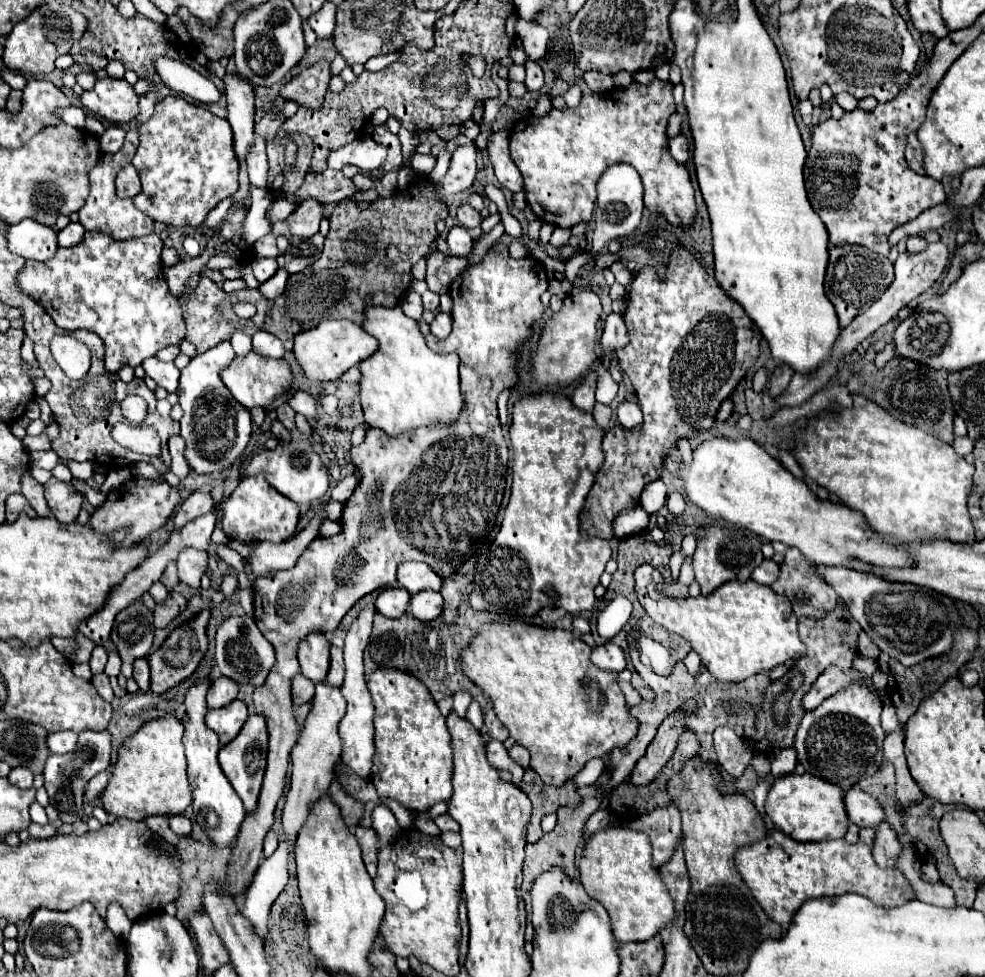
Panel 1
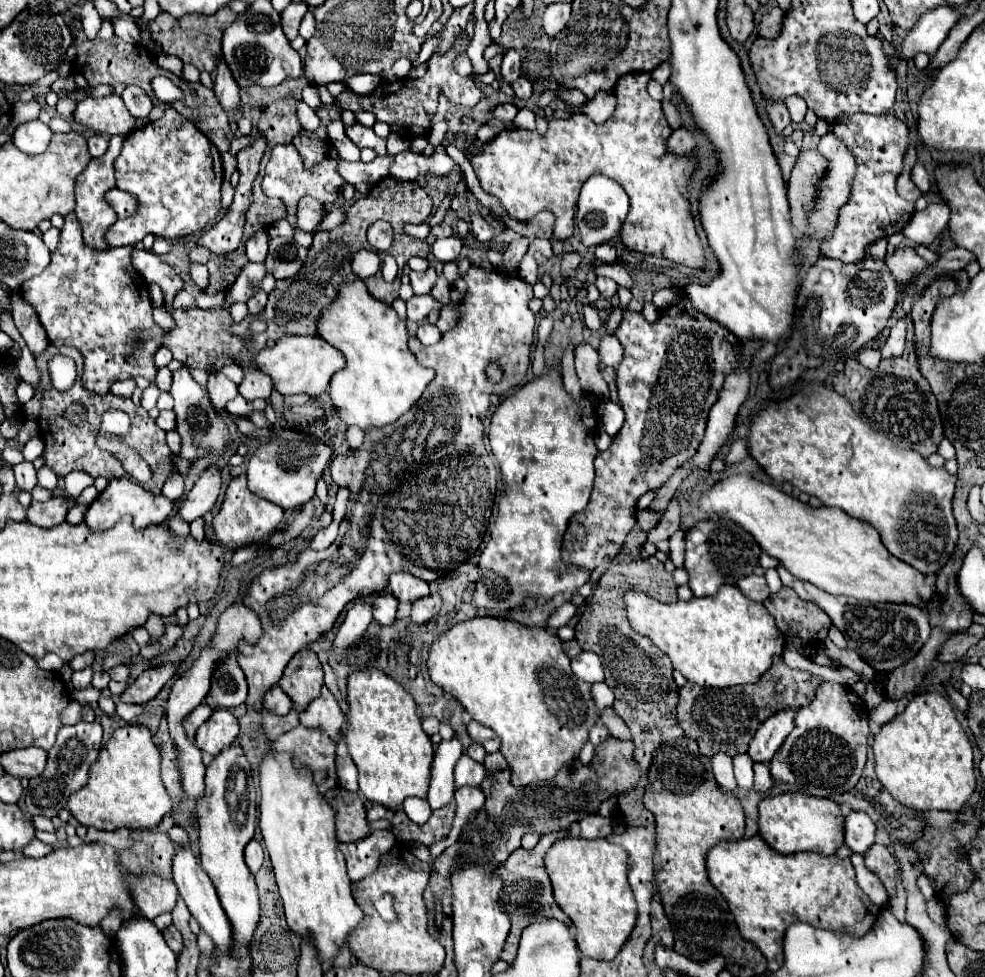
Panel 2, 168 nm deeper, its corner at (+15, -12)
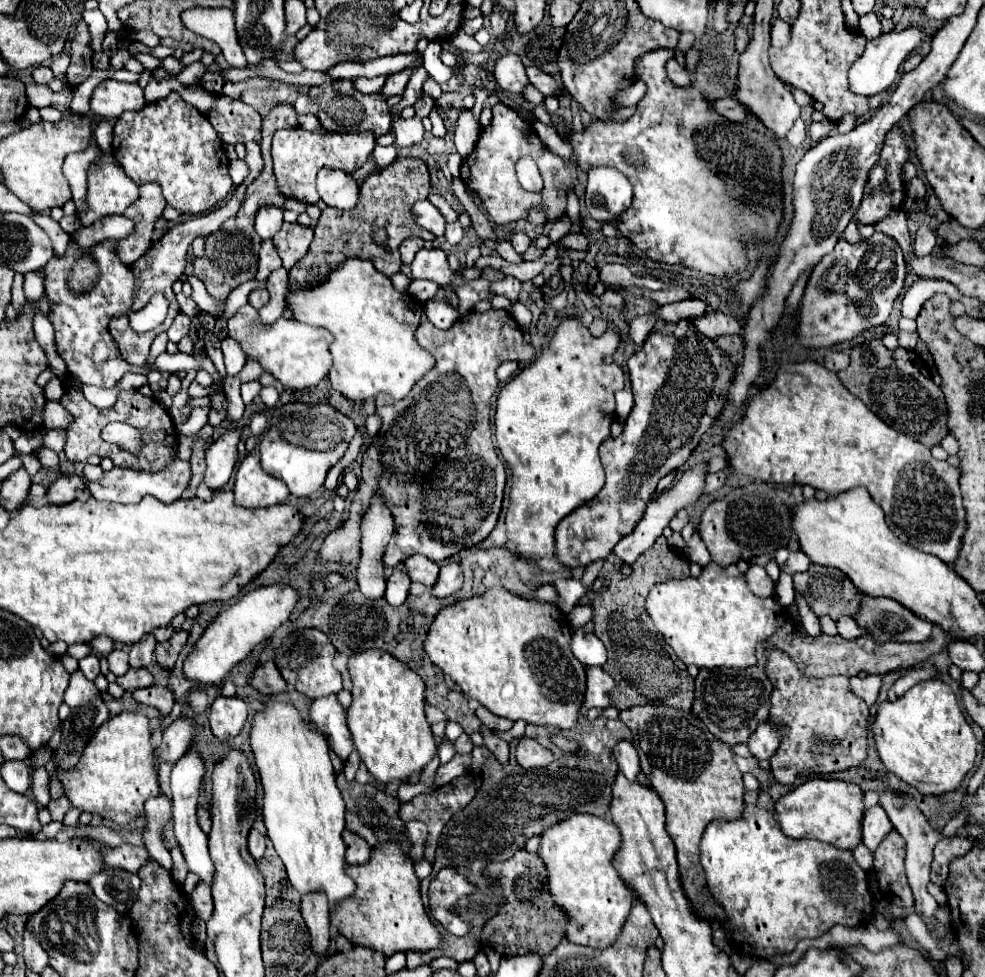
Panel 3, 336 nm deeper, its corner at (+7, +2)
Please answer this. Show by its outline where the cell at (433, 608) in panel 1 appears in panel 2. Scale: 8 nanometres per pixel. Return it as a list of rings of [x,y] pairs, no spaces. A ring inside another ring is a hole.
[[[430,594],[430,596],[420,598],[420,600],[416,600],[416,602],[412,604],[412,612],[410,612],[408,618],[410,618],[410,622],[414,622],[414,624],[424,624],[424,622],[428,622],[430,618],[434,618],[434,616],[438,614],[440,606],[442,606],[440,596],[438,596],[438,594]]]

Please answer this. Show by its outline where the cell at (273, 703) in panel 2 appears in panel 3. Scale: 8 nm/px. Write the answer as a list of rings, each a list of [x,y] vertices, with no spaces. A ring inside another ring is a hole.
[[[272,660],[268,662],[258,662],[254,674],[252,674],[252,680],[250,684],[262,692],[262,694],[268,694],[268,696],[274,696],[274,694],[280,694],[286,690],[286,680],[280,676],[278,668],[274,666]]]

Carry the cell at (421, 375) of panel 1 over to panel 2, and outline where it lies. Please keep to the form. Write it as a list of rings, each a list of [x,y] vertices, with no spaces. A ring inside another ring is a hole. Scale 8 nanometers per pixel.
[[[362,280],[346,282],[340,286],[336,302],[328,306],[318,320],[318,336],[324,338],[328,344],[336,346],[346,358],[346,368],[336,372],[330,380],[330,398],[336,406],[338,416],[346,422],[346,426],[358,426],[360,430],[366,432],[370,428],[384,428],[396,422],[420,400],[422,392],[436,376],[434,368],[420,366],[414,354],[408,350],[406,322],[396,316],[392,306],[372,298]]]

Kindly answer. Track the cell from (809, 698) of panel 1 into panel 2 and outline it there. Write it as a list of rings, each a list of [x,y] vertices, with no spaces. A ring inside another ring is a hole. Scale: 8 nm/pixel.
[[[780,710],[780,714],[774,714],[768,718],[756,732],[754,740],[750,742],[750,758],[754,762],[770,762],[774,752],[782,746],[786,736],[792,732],[796,710]]]

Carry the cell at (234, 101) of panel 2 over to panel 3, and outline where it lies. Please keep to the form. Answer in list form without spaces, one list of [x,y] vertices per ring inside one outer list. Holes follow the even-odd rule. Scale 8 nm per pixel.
[[[192,8],[180,14],[184,26],[194,34],[216,42],[222,48],[222,56],[234,68],[246,66],[246,56],[238,44],[234,28],[234,12],[230,8]]]

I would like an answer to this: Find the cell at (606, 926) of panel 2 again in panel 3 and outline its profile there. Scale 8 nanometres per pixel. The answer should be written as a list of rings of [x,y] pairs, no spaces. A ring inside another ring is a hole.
[[[572,814],[556,828],[540,834],[538,856],[548,870],[548,892],[568,916],[566,940],[590,948],[608,948],[620,934],[632,908],[634,894],[612,868],[612,856],[620,848],[620,832],[612,822],[588,814]]]

